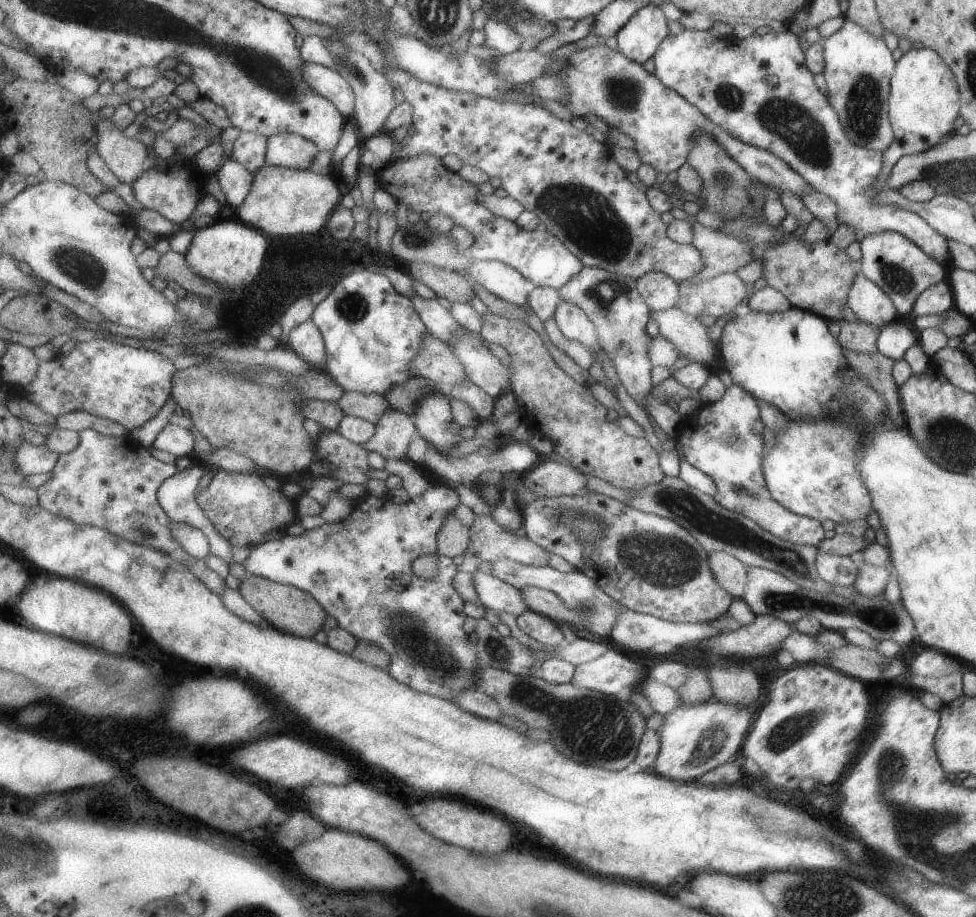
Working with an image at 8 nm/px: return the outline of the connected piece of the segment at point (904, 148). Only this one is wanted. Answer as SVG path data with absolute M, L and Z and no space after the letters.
M923 47L910 48L895 62L890 77L887 100L888 120L893 132L891 145L883 152L881 169L872 185L880 192L892 165L901 156L924 152L954 134L953 120L959 111L959 92L955 78L945 62L933 50Z

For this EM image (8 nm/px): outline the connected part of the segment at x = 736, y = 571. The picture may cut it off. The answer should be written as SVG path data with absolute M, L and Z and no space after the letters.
M725 552L708 555L709 570L715 582L733 599L742 599L747 584L747 566Z

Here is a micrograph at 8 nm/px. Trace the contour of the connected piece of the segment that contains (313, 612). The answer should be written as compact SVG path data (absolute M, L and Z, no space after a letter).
M253 574L243 581L240 592L243 597L255 608L273 627L282 632L313 639L321 631L327 621L327 610L309 592L299 588L283 585Z

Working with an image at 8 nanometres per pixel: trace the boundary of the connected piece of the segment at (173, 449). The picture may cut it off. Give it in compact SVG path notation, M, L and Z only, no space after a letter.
M170 423L161 430L154 447L172 453L175 458L190 458L196 451L195 436L191 430Z

